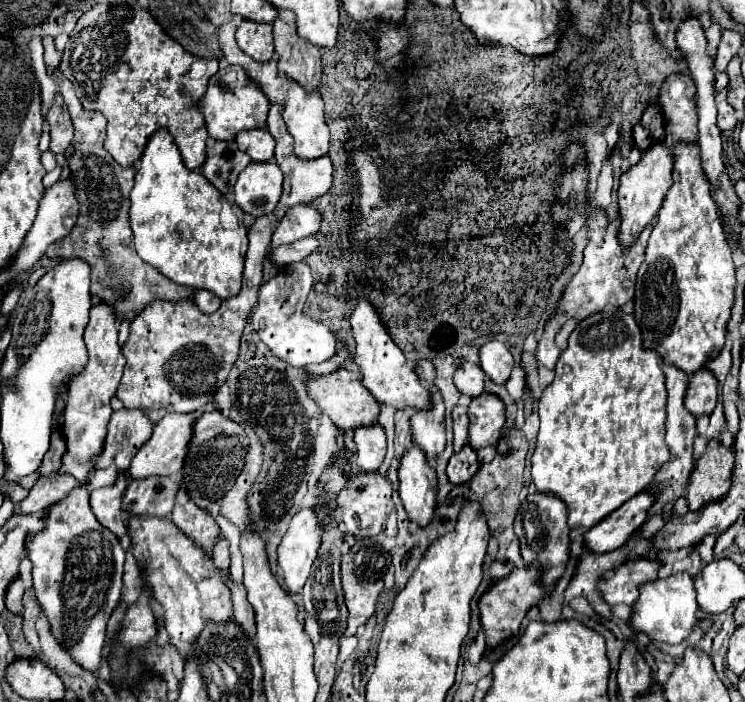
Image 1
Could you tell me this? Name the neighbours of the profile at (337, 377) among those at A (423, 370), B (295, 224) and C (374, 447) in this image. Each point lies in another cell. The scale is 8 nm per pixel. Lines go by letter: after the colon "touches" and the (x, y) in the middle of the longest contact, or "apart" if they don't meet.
A: apart
B: apart
C: touches (365, 426)

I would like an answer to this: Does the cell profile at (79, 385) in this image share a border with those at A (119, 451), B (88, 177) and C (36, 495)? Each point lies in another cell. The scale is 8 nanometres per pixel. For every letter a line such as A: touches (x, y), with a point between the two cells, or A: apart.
A: touches (103, 442)
B: touches (111, 308)
C: touches (70, 475)

